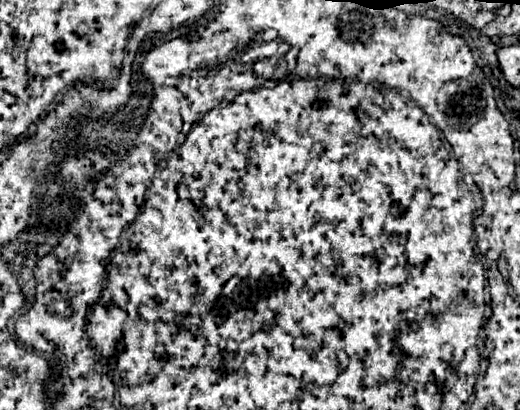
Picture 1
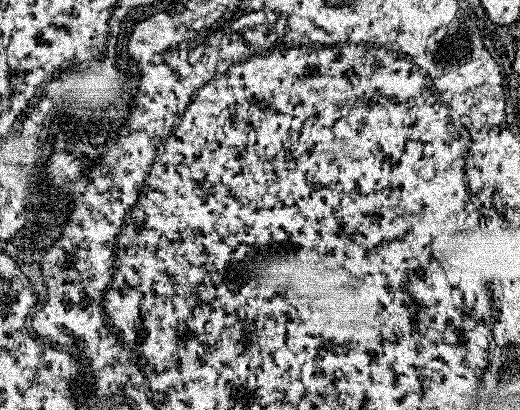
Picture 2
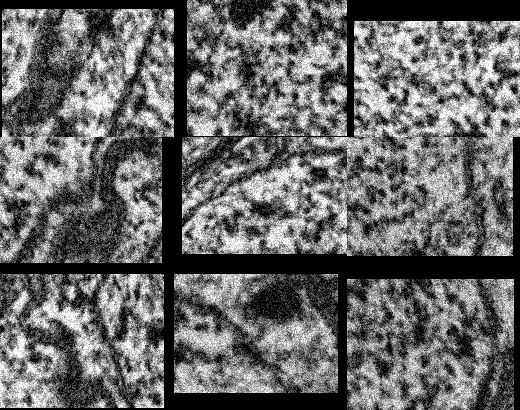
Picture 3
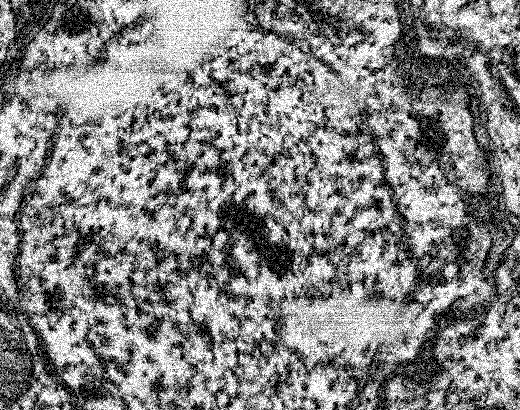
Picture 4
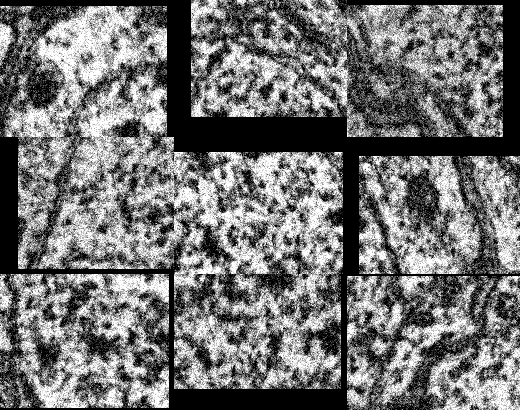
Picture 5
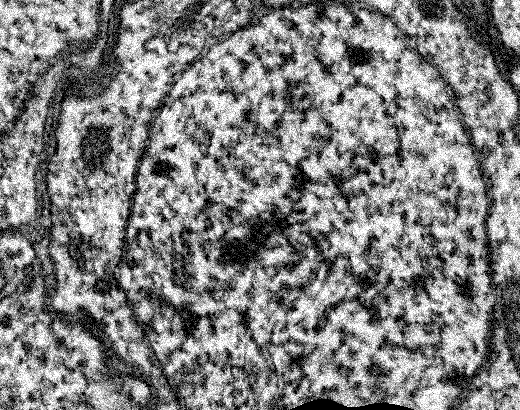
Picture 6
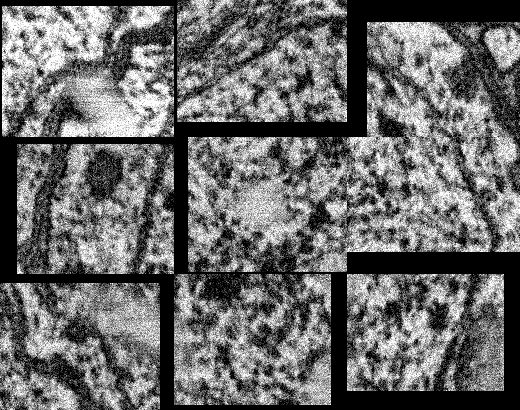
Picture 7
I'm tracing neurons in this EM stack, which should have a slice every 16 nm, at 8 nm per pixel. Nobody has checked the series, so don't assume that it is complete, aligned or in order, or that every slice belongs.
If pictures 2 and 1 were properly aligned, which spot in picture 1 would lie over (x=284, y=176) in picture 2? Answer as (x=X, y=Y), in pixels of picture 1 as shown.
(x=285, y=205)

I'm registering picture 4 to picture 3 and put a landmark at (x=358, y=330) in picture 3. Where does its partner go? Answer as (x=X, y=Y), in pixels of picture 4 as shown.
(x=170, y=295)

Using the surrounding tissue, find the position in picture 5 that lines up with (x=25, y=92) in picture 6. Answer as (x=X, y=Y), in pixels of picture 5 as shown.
(x=455, y=110)

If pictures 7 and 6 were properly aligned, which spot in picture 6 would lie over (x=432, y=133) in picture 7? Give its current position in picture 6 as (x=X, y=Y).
(x=403, y=54)

